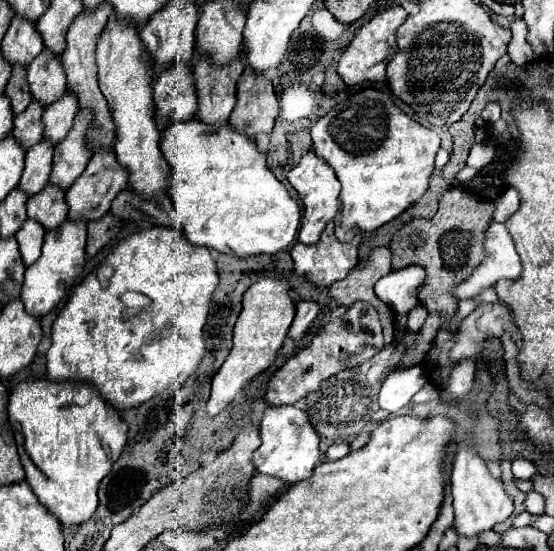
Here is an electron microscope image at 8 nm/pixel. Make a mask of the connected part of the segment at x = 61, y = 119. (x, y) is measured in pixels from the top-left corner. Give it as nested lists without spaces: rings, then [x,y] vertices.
[[[64,94],[62,102],[56,102],[54,106],[50,106],[50,110],[44,110],[44,138],[48,138],[52,146],[58,146],[68,136],[74,126],[76,112],[78,106],[74,106],[74,98],[70,98],[70,94]]]

